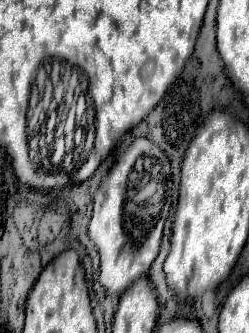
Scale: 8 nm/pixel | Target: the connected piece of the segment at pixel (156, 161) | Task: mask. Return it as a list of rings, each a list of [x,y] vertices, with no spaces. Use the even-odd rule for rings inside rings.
[[[137,137],[101,181],[93,201],[89,237],[99,251],[99,281],[109,295],[121,295],[135,279],[149,273],[149,267],[159,253],[163,225],[169,215],[165,205],[169,183],[169,159],[147,137]]]

